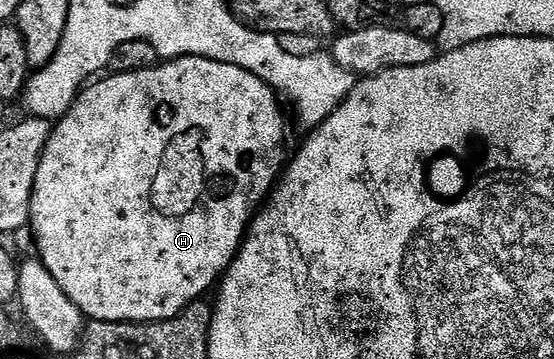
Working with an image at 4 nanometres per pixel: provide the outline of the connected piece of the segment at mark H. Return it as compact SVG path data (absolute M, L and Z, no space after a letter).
M193 55L164 61L159 65L161 67L128 71L125 75L112 75L109 79L101 78L96 81L101 83L93 82L85 86L77 94L72 107L51 128L34 181L30 226L39 258L82 315L97 323L161 323L163 319L175 319L187 309L189 303L204 297L211 287L213 290L227 271L228 264L240 252L240 245L258 208L276 186L286 163L286 155L284 159L284 151L280 148L284 143L281 100L267 83L238 65Z

